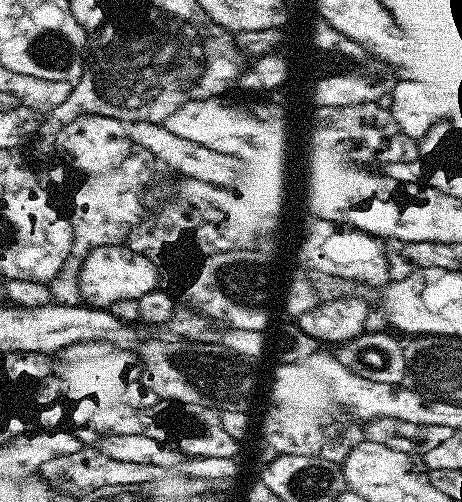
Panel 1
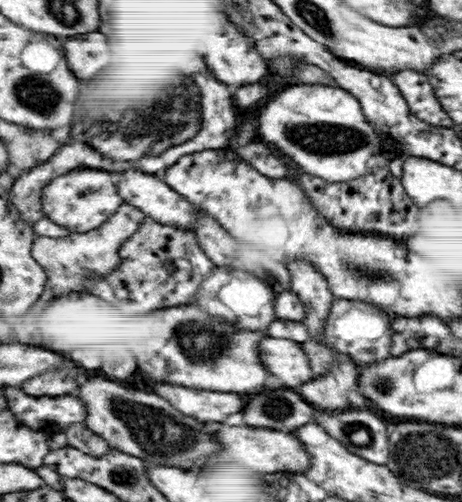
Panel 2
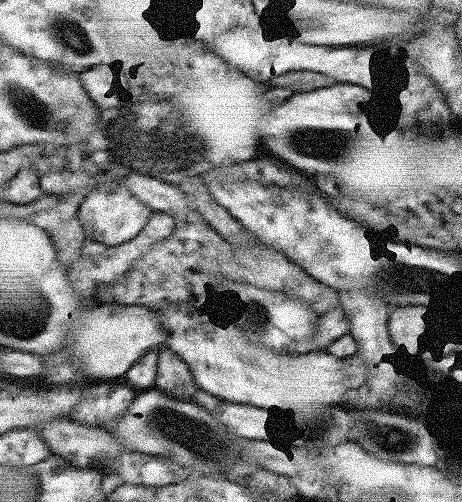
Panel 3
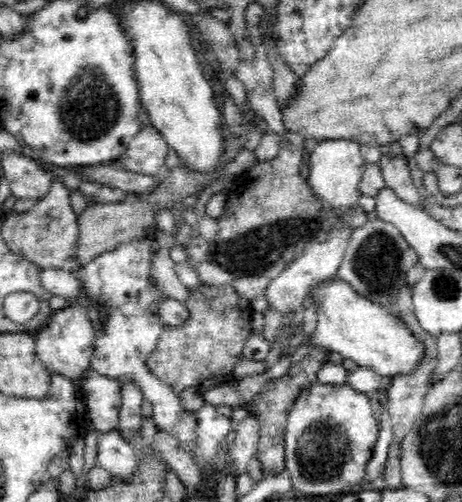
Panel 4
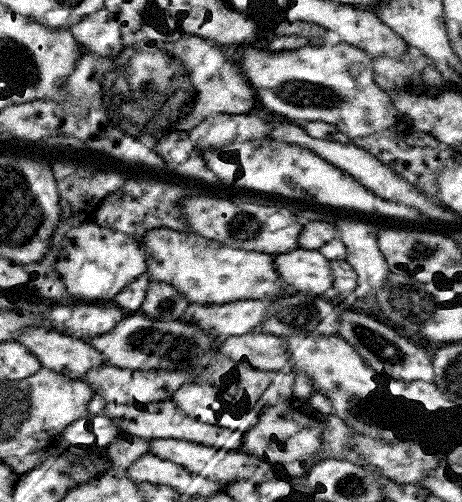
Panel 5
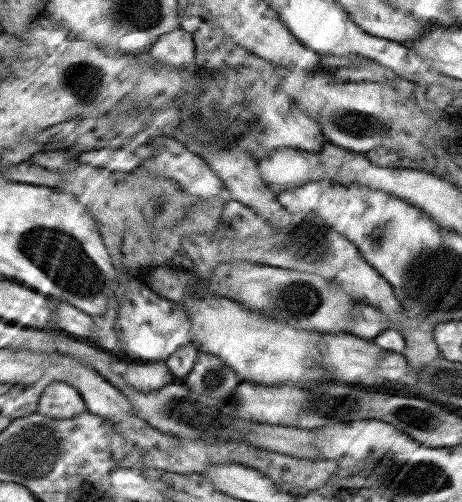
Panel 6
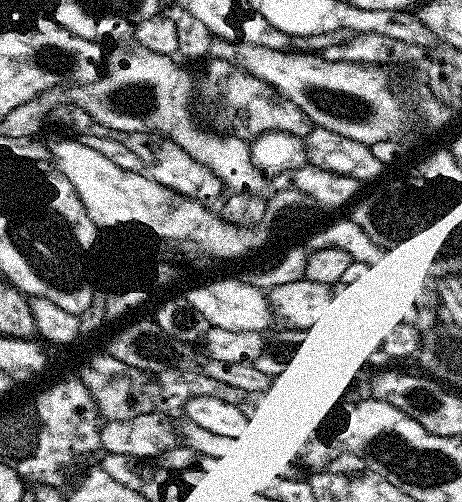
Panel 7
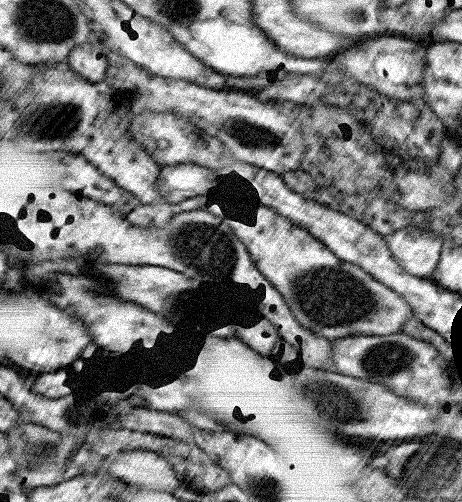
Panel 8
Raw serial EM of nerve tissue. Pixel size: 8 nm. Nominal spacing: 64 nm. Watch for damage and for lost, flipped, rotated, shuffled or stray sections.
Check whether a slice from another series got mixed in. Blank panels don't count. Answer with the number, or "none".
4

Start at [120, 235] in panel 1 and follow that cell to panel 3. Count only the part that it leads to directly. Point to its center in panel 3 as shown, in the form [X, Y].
[96, 279]

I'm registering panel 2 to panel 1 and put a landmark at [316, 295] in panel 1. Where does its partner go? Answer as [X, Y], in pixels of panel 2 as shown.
[320, 370]

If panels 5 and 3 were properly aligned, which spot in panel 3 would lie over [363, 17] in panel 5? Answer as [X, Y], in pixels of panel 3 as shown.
[362, 53]

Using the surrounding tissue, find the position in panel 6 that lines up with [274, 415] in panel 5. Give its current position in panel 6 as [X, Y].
[317, 497]

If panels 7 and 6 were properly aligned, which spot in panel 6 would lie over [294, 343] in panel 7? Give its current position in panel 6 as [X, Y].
[330, 396]

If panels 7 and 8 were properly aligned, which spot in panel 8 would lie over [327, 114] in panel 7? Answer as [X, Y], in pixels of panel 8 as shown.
[249, 148]

